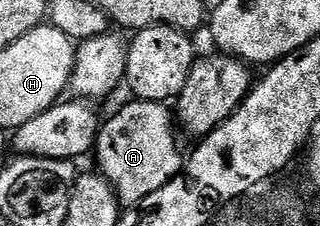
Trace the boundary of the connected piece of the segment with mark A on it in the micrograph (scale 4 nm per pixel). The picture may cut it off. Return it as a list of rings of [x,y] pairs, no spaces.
[[[129,100],[122,110],[100,123],[97,132],[97,166],[102,178],[107,179],[122,207],[138,206],[151,192],[159,192],[183,169],[183,153],[177,143],[178,131],[170,107],[164,102]]]

